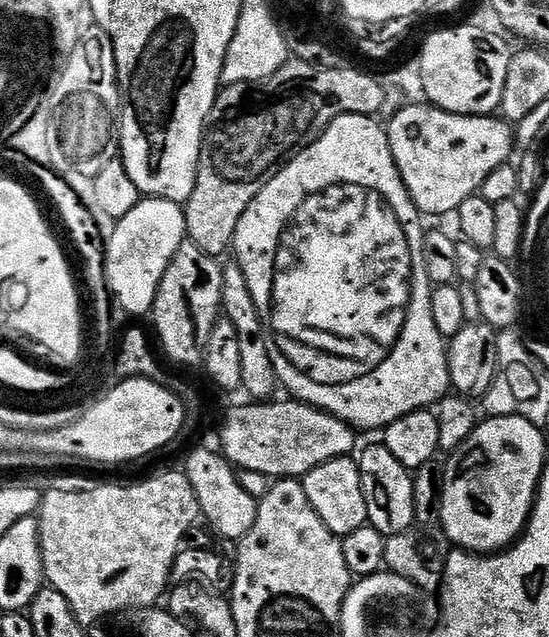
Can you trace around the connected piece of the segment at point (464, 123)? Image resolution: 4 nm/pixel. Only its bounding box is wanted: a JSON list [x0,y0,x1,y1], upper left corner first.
[387,102,515,217]

